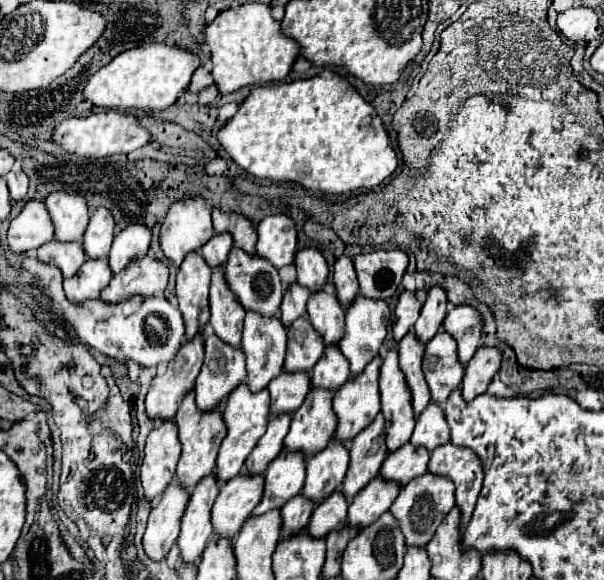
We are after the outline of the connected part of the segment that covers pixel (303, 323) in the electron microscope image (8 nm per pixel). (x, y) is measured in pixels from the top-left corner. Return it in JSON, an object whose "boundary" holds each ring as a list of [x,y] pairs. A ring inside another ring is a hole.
{"boundary":[[[298,318],[288,328],[288,352],[286,352],[284,372],[288,374],[310,372],[314,364],[320,360],[322,352],[324,352],[324,342],[316,338],[316,330],[312,330],[308,318]]]}

